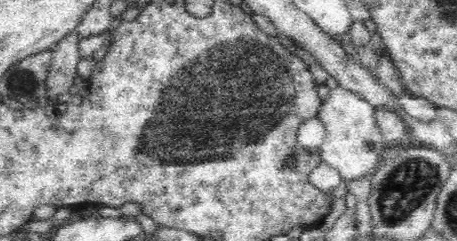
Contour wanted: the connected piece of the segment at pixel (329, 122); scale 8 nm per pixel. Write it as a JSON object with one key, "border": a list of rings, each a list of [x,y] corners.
{"border":[[[342,87],[332,89],[330,97],[320,108],[318,119],[324,124],[326,132],[324,144],[318,150],[321,163],[338,170],[344,183],[372,176],[383,158],[392,150],[378,125],[377,110],[366,98]]]}

